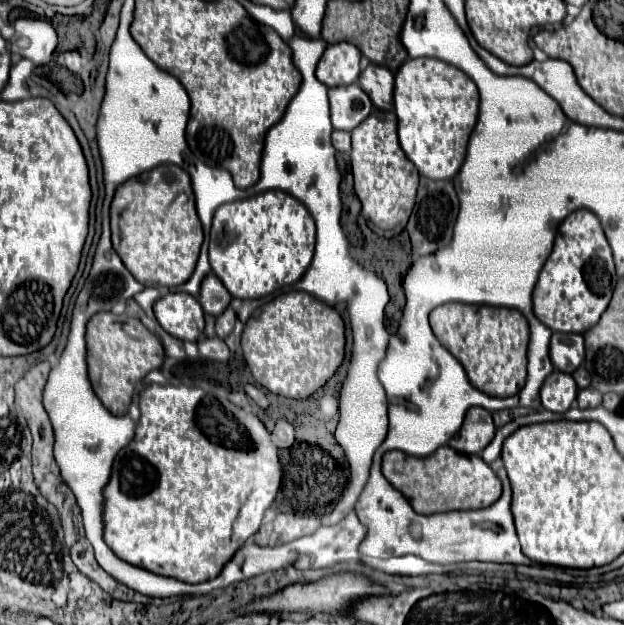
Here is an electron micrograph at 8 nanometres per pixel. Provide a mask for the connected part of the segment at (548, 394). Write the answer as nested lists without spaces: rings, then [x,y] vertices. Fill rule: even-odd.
[[[554,370],[544,382],[540,398],[542,398],[542,406],[546,410],[562,414],[572,406],[572,402],[576,400],[576,394],[578,394],[578,386],[576,386],[572,374]]]

